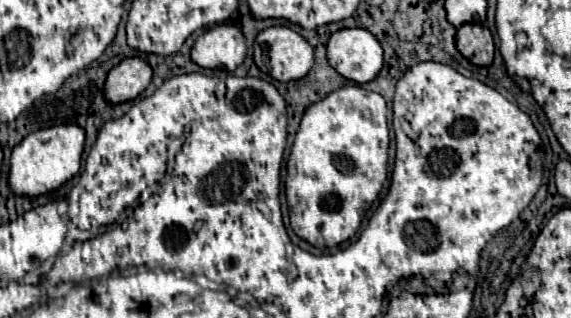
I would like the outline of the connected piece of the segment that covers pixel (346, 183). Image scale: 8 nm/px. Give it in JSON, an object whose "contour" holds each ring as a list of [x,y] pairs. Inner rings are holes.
{"contour":[[[343,86],[331,92],[321,102],[315,102],[303,114],[297,130],[291,156],[287,160],[285,194],[289,204],[291,228],[297,236],[317,248],[333,248],[349,238],[361,226],[361,220],[369,206],[377,200],[387,180],[387,152],[389,152],[389,128],[387,128],[387,104],[381,94],[369,92],[361,86]]]}

